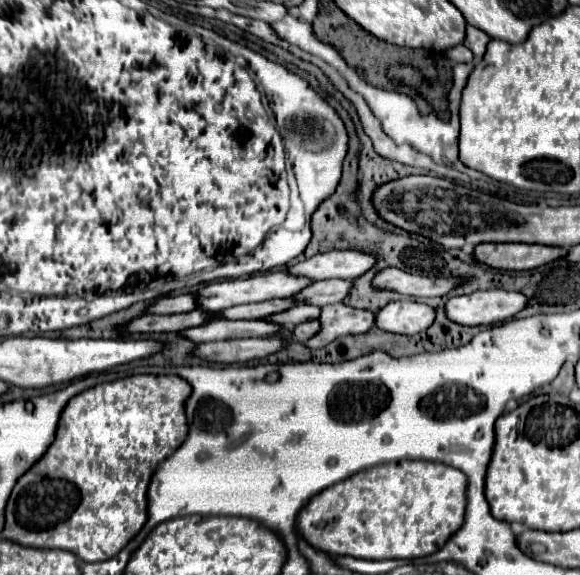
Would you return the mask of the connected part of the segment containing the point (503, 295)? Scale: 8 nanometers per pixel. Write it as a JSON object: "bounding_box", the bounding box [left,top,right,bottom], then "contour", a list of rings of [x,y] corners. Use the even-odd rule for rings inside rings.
{"bounding_box":[446,289,528,325],"contour":[[[488,289],[470,295],[452,297],[446,303],[446,315],[460,325],[492,325],[512,319],[528,305],[528,297],[518,291]]]}

